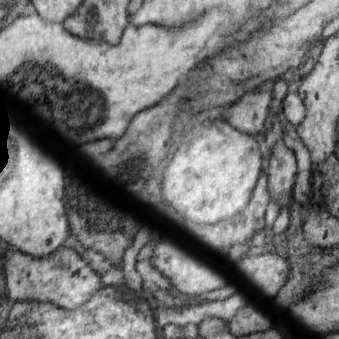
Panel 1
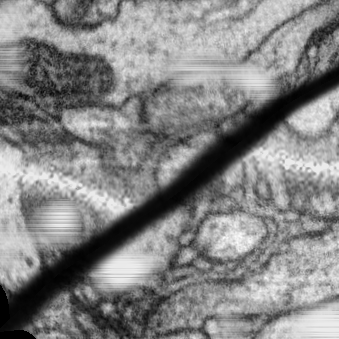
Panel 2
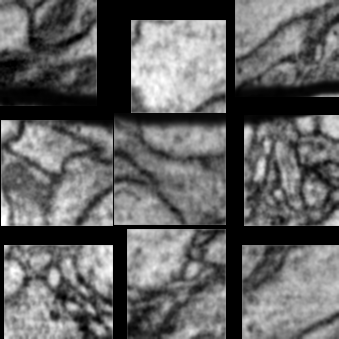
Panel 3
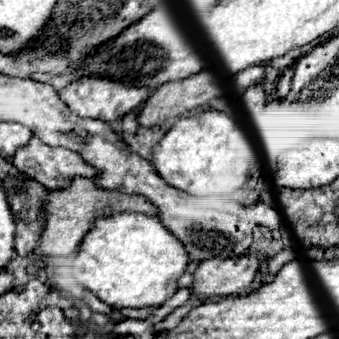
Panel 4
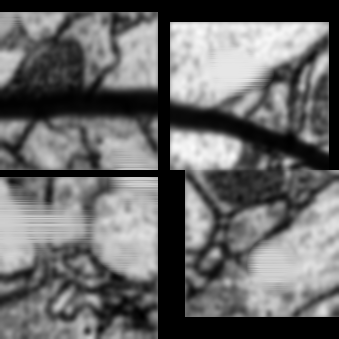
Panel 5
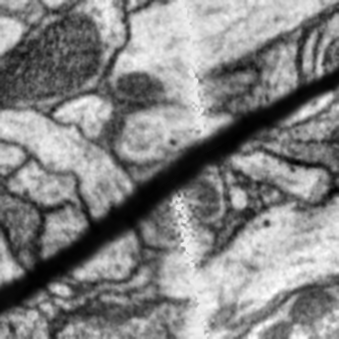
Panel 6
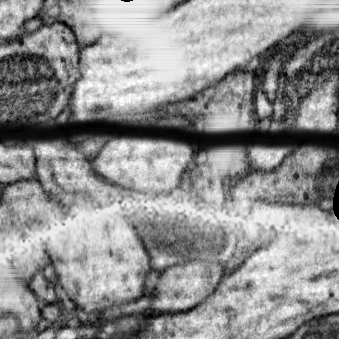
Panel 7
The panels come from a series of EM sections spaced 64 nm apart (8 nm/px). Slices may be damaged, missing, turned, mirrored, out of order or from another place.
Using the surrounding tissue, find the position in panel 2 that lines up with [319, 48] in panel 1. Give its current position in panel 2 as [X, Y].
[312, 56]

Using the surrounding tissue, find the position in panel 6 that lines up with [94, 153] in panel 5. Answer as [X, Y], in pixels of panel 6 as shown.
[95, 210]

